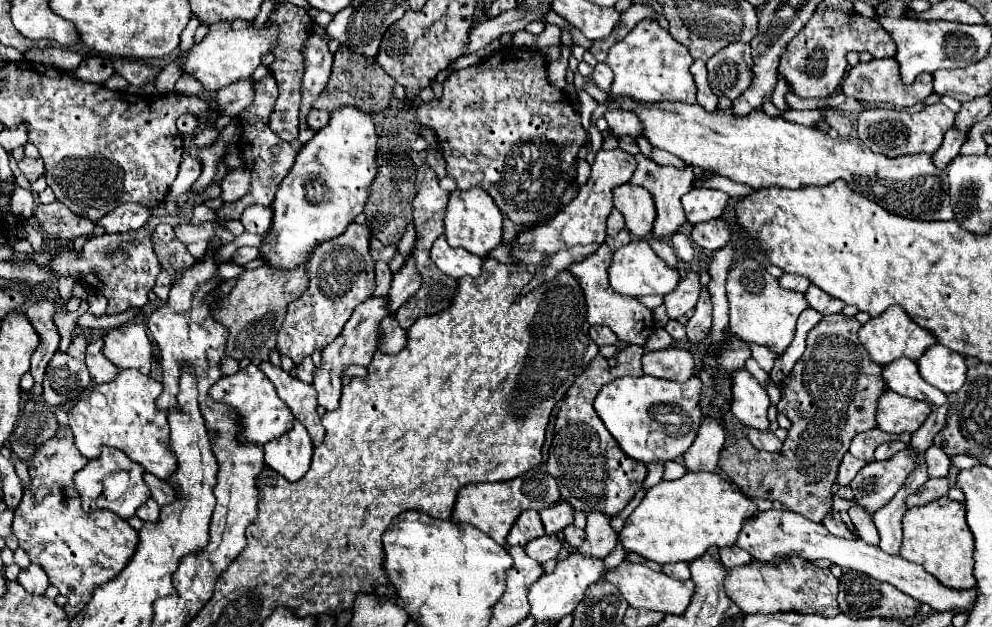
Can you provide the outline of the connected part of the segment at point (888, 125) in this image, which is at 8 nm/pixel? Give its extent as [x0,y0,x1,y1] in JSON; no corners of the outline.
[858,103,954,157]

